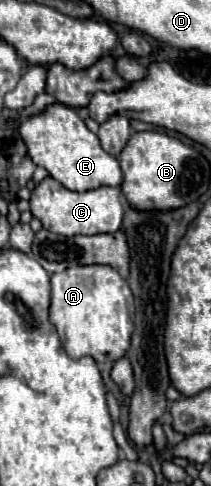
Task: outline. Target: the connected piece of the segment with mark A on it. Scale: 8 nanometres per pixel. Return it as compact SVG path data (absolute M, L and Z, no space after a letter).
M76 266L58 274L50 276L51 302L50 322L56 326L58 336L64 344L64 350L70 358L102 358L108 362L120 360L126 350L130 348L130 336L134 330L130 308L128 308L128 294L126 294L126 280L120 278L116 270L110 270L110 266Z

